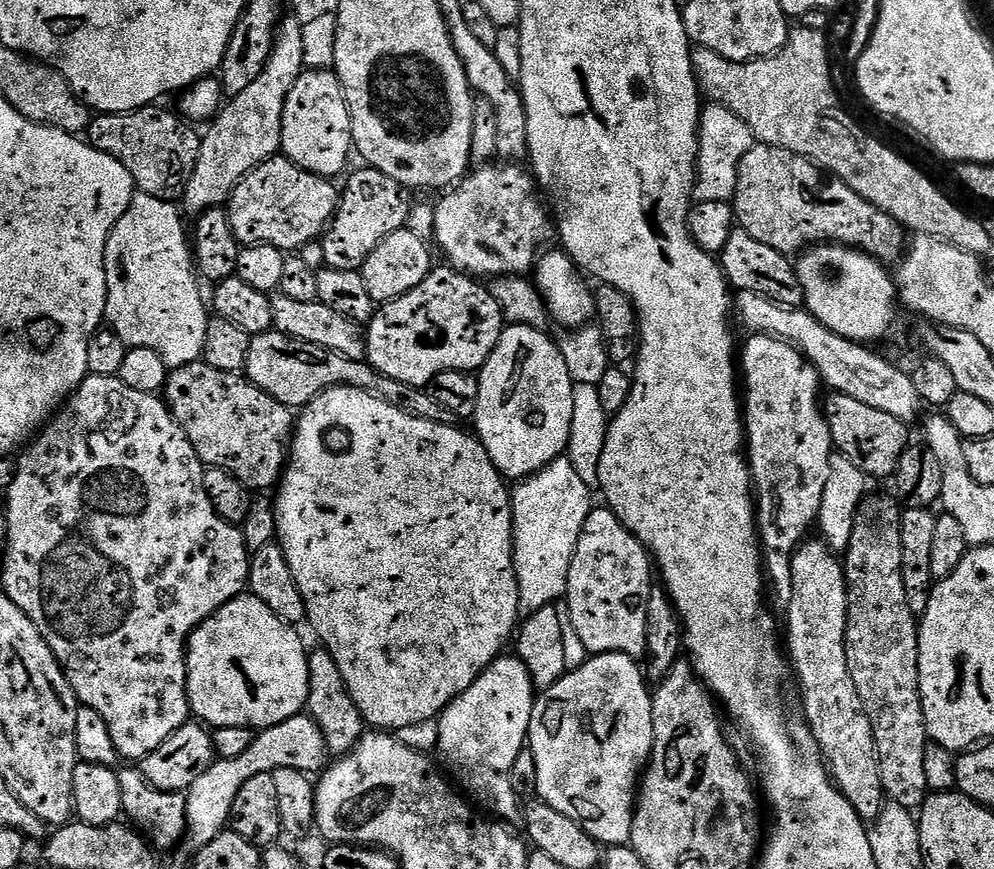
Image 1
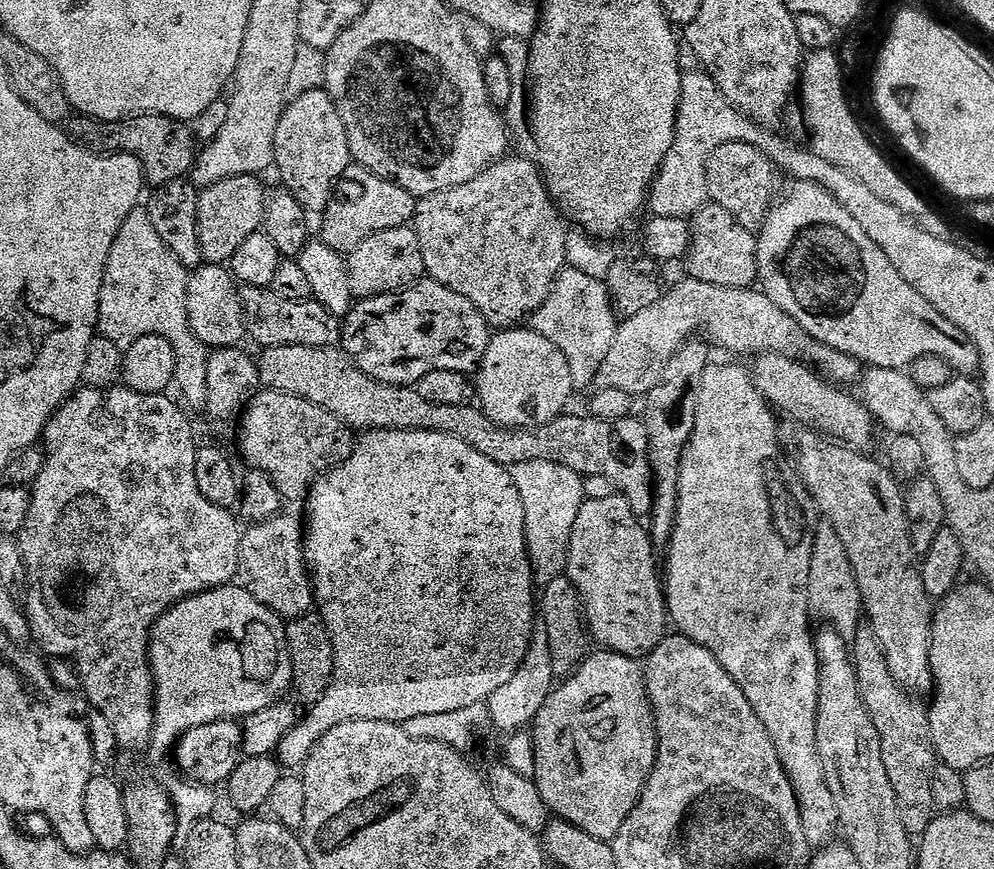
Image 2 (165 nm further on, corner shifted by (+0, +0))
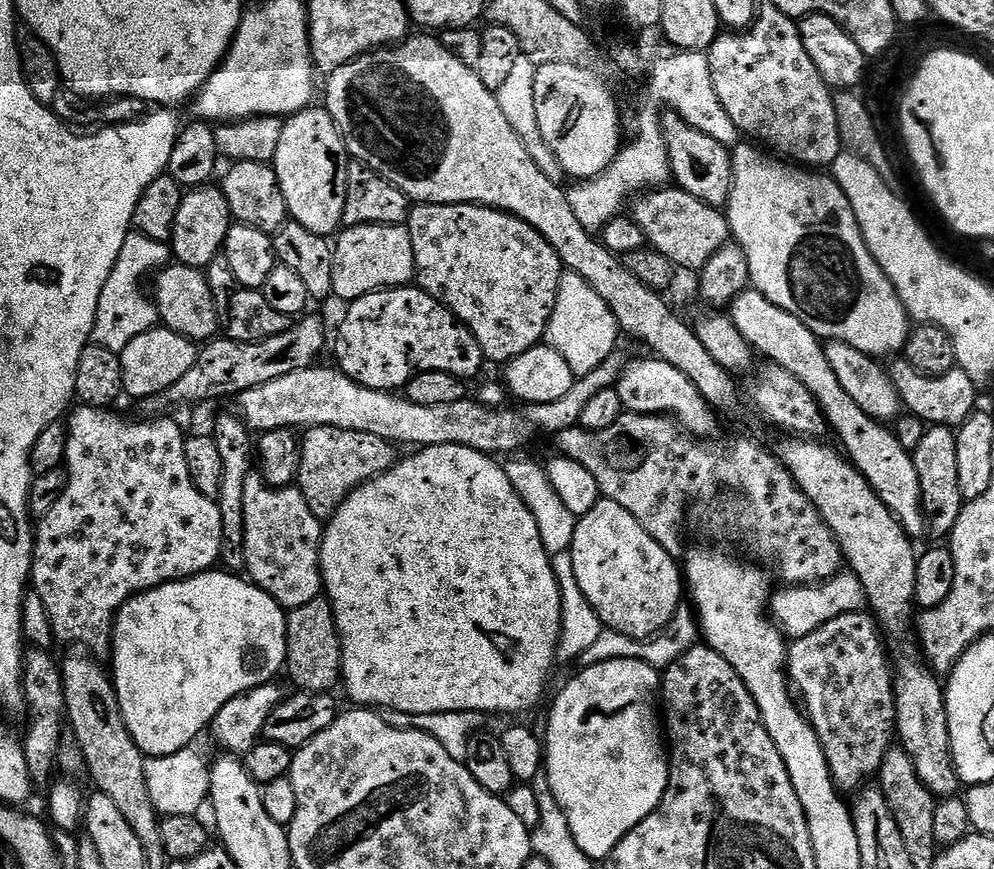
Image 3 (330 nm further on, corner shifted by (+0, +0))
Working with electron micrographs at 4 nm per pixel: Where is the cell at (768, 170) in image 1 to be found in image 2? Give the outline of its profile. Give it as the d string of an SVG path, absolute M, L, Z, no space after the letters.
M726 142L726 146L718 146L714 154L710 154L710 166L706 170L709 201L722 206L722 210L727 210L737 222L742 222L746 230L759 233L764 227L764 217L778 196L776 176L776 165L763 152L746 142Z

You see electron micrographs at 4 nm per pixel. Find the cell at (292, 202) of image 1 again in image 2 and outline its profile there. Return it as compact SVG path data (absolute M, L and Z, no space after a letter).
M235 176L200 192L198 240L202 242L205 264L227 265L238 246L263 229L266 191L258 181L256 176Z

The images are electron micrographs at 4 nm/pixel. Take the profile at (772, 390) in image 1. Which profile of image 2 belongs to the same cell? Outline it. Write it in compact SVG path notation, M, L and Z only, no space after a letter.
M713 363L702 374L702 390L698 390L698 414L694 418L694 434L690 434L690 442L684 447L682 466L678 474L678 510L676 525L672 538L668 541L668 572L666 568L666 616L669 621L676 623L675 631L681 636L698 642L698 646L706 646L718 662L738 682L742 694L754 706L754 714L762 718L762 726L770 734L774 746L778 750L778 758L794 786L794 794L798 798L800 817L802 818L802 834L806 834L809 849L820 850L837 839L840 819L838 806L834 806L834 794L830 794L830 786L826 782L826 774L822 766L822 758L816 745L816 723L818 722L818 682L820 681L820 663L816 657L814 643L813 621L810 619L808 607L808 583L810 582L810 558L816 541L816 528L812 524L814 505L807 492L801 490L795 483L784 481L784 472L776 459L780 456L780 440L776 437L777 413L773 411L762 394L754 386L752 373L740 364Z

